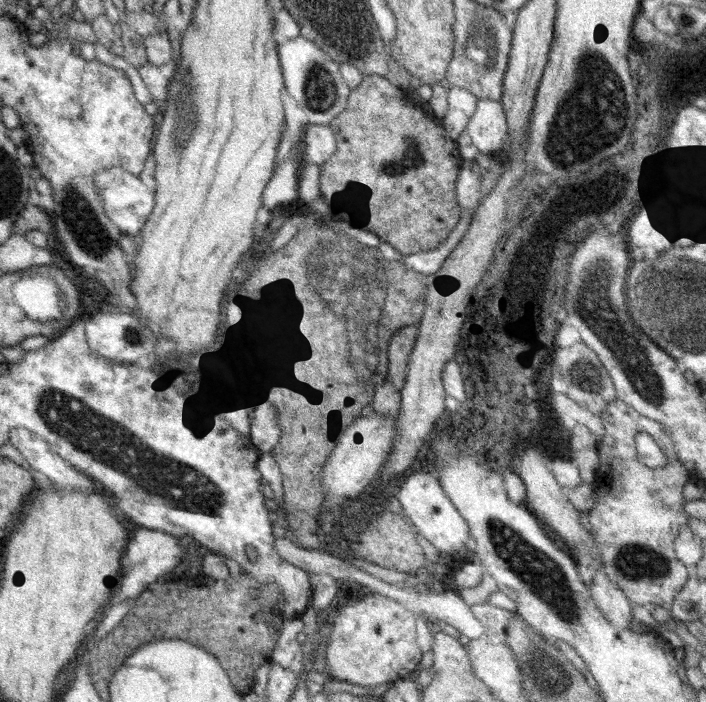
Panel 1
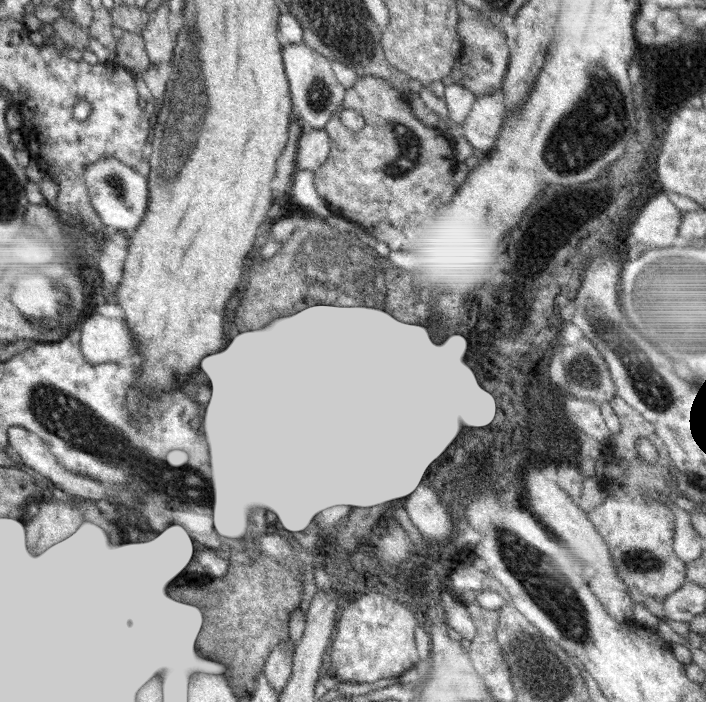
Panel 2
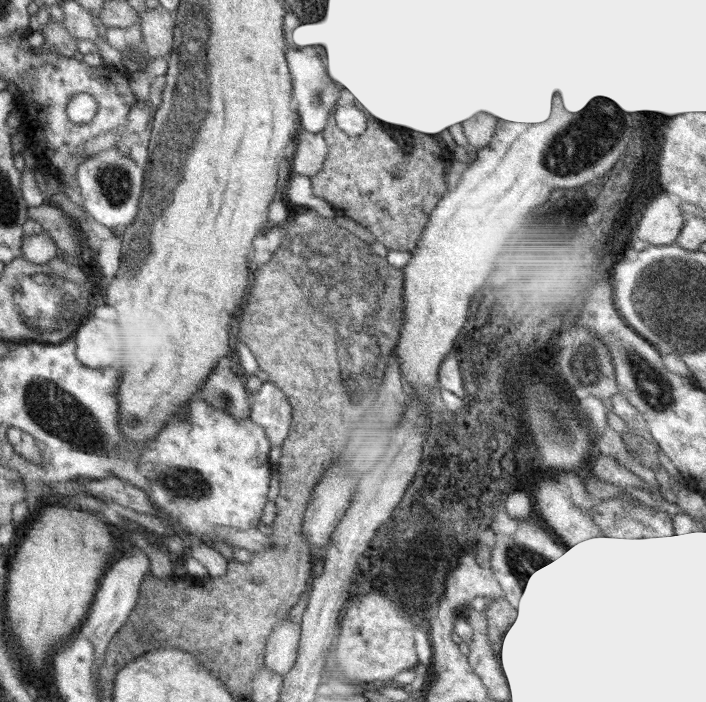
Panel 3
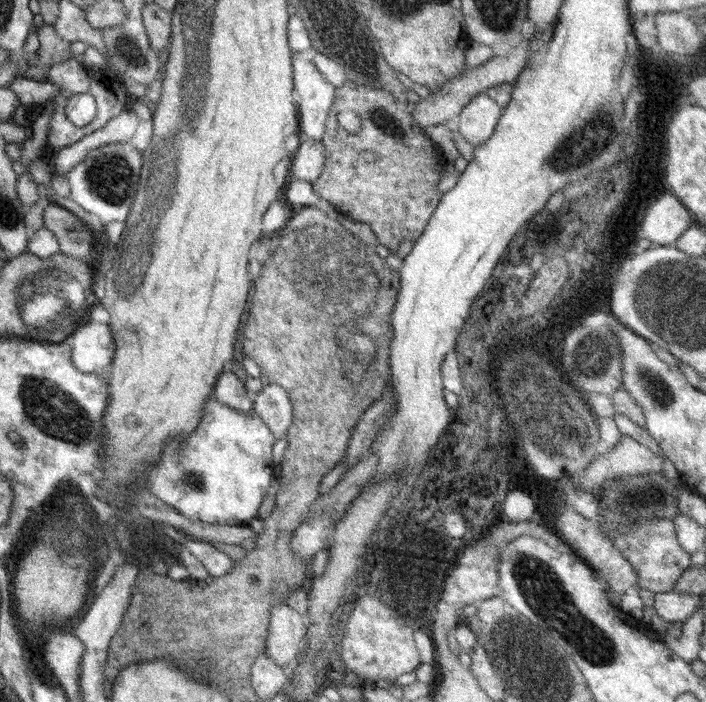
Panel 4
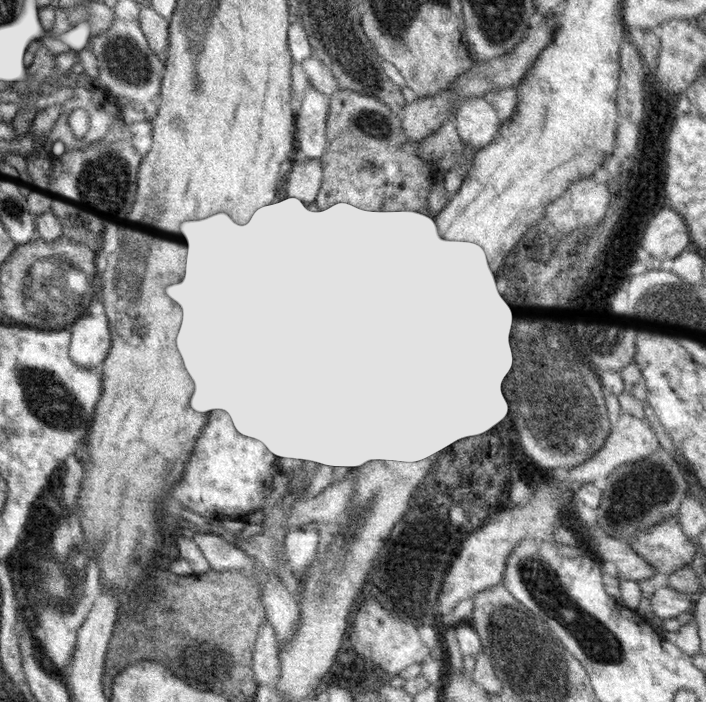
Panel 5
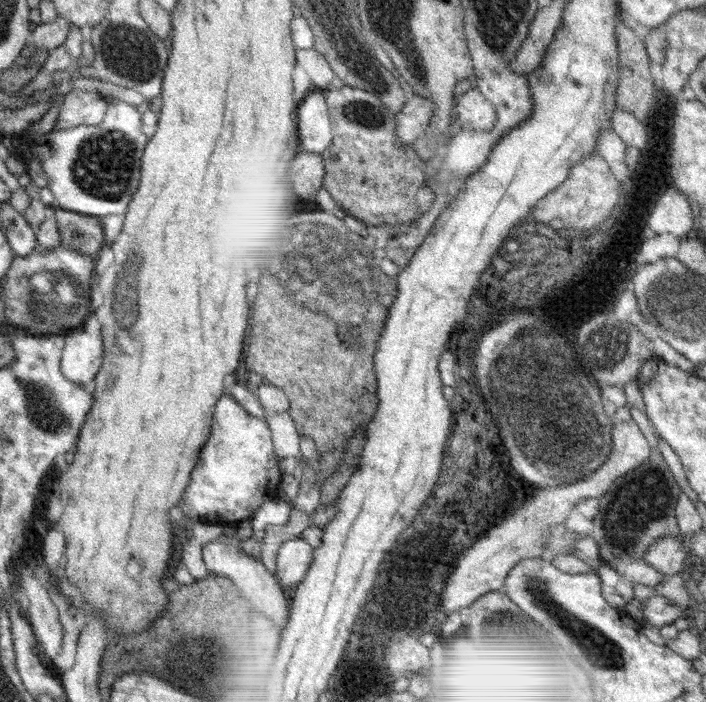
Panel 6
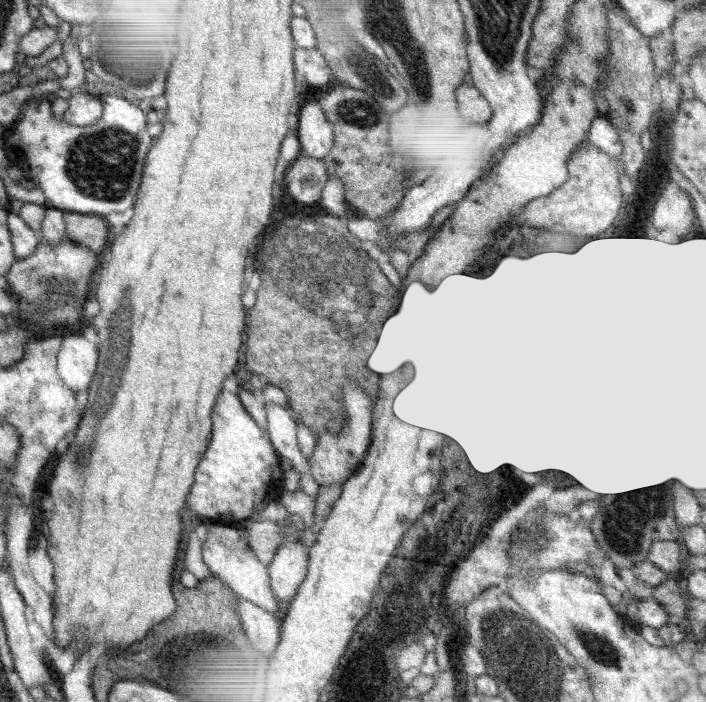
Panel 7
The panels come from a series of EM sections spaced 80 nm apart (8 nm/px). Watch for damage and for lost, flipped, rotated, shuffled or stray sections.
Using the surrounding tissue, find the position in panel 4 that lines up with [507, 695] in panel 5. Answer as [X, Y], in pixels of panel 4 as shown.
[506, 700]

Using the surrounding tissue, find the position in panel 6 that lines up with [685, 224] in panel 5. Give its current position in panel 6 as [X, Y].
[689, 208]

